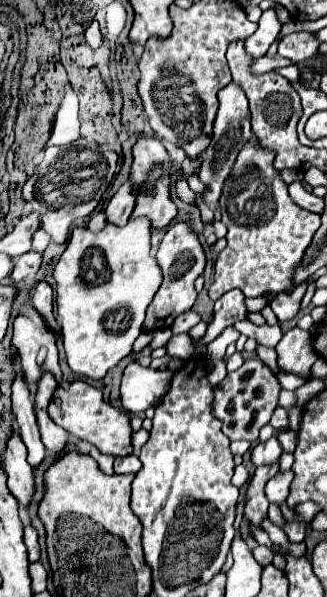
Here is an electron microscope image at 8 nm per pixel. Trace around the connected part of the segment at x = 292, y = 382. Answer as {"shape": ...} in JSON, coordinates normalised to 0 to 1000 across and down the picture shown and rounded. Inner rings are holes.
{"shape":[[[847,625],[847,631],[853,631],[853,642],[859,642],[859,648],[865,652],[884,652],[884,655],[896,655],[896,652],[908,652],[914,645],[927,645],[933,642],[933,635],[920,635],[920,631],[908,631],[908,628],[890,628],[890,625]]]}

